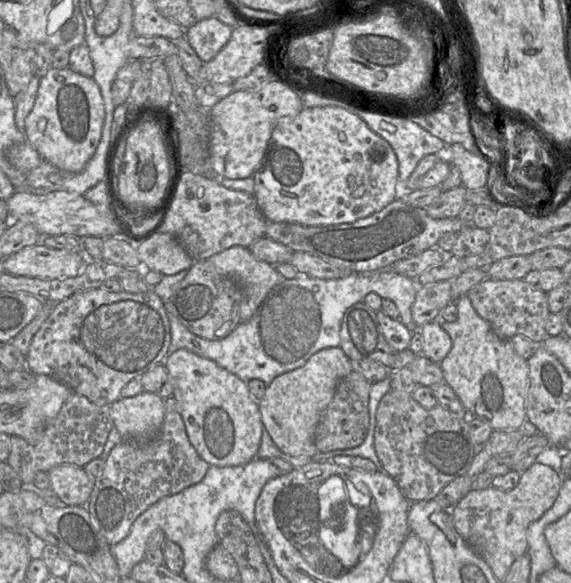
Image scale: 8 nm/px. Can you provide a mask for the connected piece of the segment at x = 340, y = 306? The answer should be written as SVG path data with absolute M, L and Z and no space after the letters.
M387 268L376 272L352 272L337 279L299 274L292 279L285 278L269 291L251 319L240 322L223 339L207 340L190 332L174 315L173 287L186 273L185 269L176 274L163 275L161 281L152 287L162 300L170 323L170 352L187 349L216 362L246 383L258 379L269 385L277 376L305 365L318 351L340 347L340 328L346 310L363 302L370 292L392 300L400 311L400 321L412 334L420 329L412 318L412 305L418 291L417 281Z

